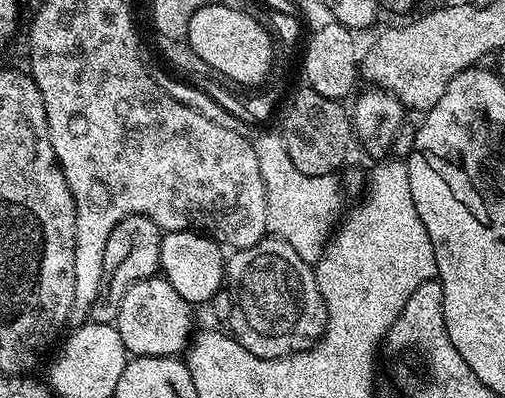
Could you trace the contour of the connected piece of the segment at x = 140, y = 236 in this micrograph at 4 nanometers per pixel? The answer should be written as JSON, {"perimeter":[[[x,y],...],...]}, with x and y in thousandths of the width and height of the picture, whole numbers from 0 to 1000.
{"perimeter":[[[257,540],[228,568],[224,585],[216,585],[216,606],[208,616],[204,721],[180,769],[178,809],[218,814],[230,809],[230,781],[248,731],[271,706],[305,693],[315,681],[321,603],[323,590],[315,568],[285,540]]]}

